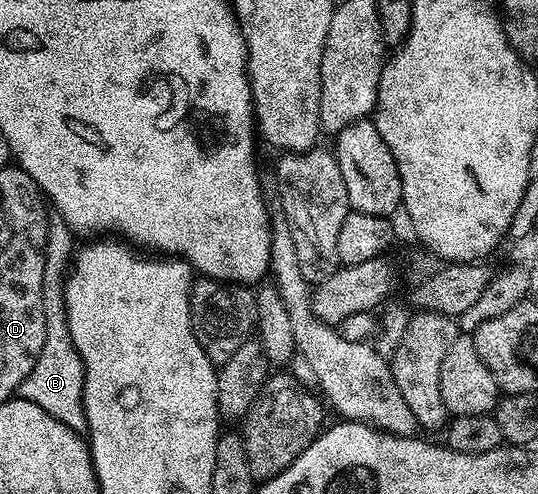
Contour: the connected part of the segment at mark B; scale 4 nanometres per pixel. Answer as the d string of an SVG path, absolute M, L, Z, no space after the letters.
M54 212L48 213L47 239L43 249L45 256L43 311L47 317L45 348L41 348L41 356L37 356L37 364L33 364L33 372L29 372L25 380L21 380L17 394L18 397L45 408L45 412L61 420L61 424L83 432L87 428L87 417L83 411L83 361L71 339L71 333L67 327L67 309L63 306L63 287L76 248L76 235L65 224L62 216Z

